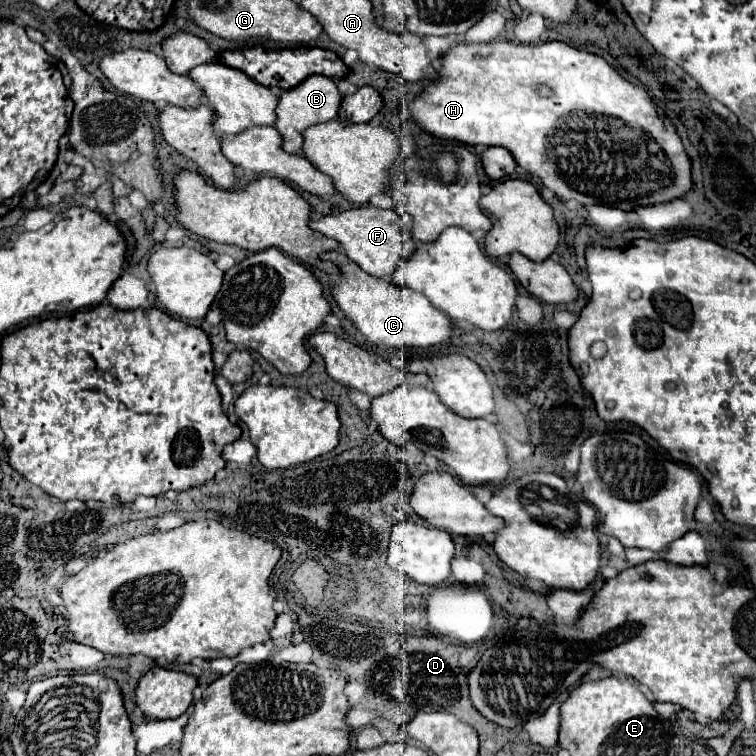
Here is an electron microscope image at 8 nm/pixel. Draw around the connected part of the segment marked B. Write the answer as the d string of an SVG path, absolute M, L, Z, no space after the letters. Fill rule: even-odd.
M309 76L305 78L301 84L297 84L295 88L289 88L285 90L281 96L279 96L279 104L275 108L275 114L277 114L277 120L275 120L275 128L277 132L281 134L283 138L283 144L281 148L285 152L291 152L291 154L297 154L301 152L301 132L307 128L307 126L313 126L315 122L321 124L321 122L329 122L329 120L335 120L337 118L337 112L339 112L339 102L341 102L341 94L335 86L333 80L329 80L327 76Z

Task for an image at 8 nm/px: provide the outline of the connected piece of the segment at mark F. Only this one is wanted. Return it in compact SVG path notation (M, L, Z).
M363 206L323 216L319 220L309 220L309 226L325 234L327 238L337 240L339 246L345 250L345 254L357 266L361 266L361 270L377 278L389 278L393 274L393 268L397 268L397 262L407 258L415 250L415 244L409 236L409 218L401 218L395 210Z

